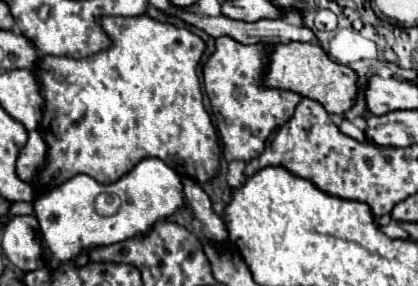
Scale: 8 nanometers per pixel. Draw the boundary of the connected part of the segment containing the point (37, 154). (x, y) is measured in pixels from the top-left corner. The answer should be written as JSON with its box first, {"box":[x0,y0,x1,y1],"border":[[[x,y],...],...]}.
{"box":[17,132,47,182],"border":[[[29,132],[29,140],[17,158],[17,176],[25,182],[31,182],[33,174],[37,174],[37,170],[45,162],[45,154],[47,154],[47,146],[41,134]]]}

